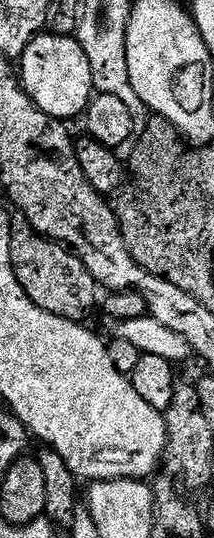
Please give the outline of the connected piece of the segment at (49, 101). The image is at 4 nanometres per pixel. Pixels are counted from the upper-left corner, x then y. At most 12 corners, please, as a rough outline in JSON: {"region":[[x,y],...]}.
{"region":[[41,32],[20,85],[53,120],[86,111],[91,65],[72,35]]}

